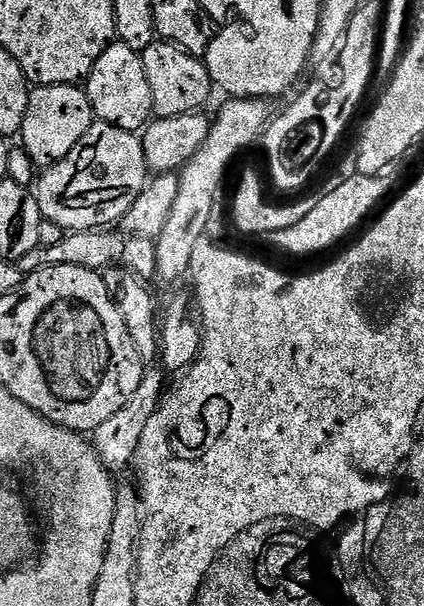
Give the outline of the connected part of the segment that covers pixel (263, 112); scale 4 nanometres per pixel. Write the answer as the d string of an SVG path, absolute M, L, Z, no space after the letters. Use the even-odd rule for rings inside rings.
M230 98L225 102L227 104L219 110L218 117L213 117L204 146L200 146L194 157L180 169L176 202L173 203L168 222L164 222L164 230L160 230L154 245L156 276L166 284L174 284L181 276L183 279L189 273L192 254L206 235L205 226L208 225L209 211L212 210L214 199L222 188L220 186L226 176L226 167L233 162L234 155L241 148L246 148L249 144L257 145L271 123L271 105L267 101Z

